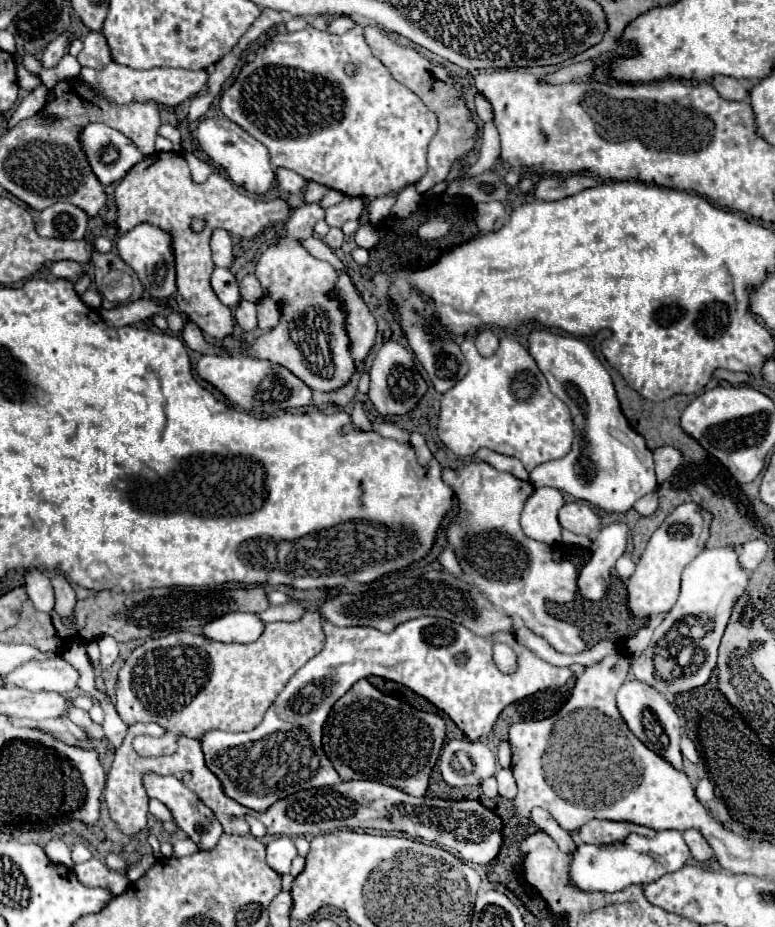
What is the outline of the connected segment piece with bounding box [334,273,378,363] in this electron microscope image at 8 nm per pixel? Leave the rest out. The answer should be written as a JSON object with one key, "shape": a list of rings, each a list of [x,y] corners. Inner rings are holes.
{"shape":[[[340,273],[334,293],[344,301],[344,309],[348,309],[348,335],[352,337],[352,357],[356,363],[362,363],[362,359],[374,345],[374,337],[378,331],[376,319],[346,273]]]}

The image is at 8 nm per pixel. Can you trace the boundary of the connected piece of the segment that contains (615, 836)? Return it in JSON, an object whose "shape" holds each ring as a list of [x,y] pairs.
{"shape":[[[592,819],[588,823],[584,823],[578,831],[576,837],[582,843],[594,843],[594,845],[606,845],[612,841],[622,841],[628,833],[640,833],[646,837],[652,837],[652,833],[656,833],[650,827],[642,827],[636,823],[628,823],[628,821],[610,821],[610,819]]]}

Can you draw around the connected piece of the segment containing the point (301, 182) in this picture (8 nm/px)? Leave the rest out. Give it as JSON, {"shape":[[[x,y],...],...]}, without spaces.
{"shape":[[[276,169],[276,183],[286,193],[304,193],[308,181],[290,169]]]}

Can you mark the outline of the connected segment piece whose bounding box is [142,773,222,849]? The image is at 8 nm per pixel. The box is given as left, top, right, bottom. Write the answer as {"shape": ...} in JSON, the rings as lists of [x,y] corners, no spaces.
{"shape":[[[144,773],[142,783],[146,787],[148,797],[154,797],[154,799],[162,801],[172,811],[172,815],[176,819],[176,825],[198,845],[198,849],[212,849],[218,843],[218,839],[222,835],[220,823],[216,821],[216,817],[212,817],[212,811],[190,789],[184,789],[182,781],[178,781],[176,777],[170,777],[170,775]]]}

